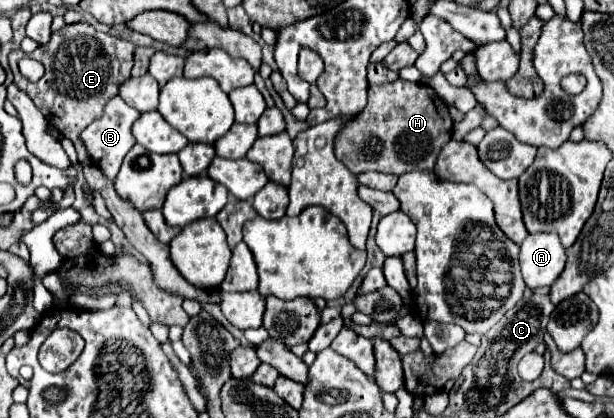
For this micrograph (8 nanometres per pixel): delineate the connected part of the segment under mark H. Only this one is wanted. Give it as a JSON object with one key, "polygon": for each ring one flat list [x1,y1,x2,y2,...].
{"polygon":[[393,81,369,87,365,111,337,135,335,155,353,175,365,171,403,175,415,169,433,169,441,147,451,135,453,121,447,103,431,87]]}

